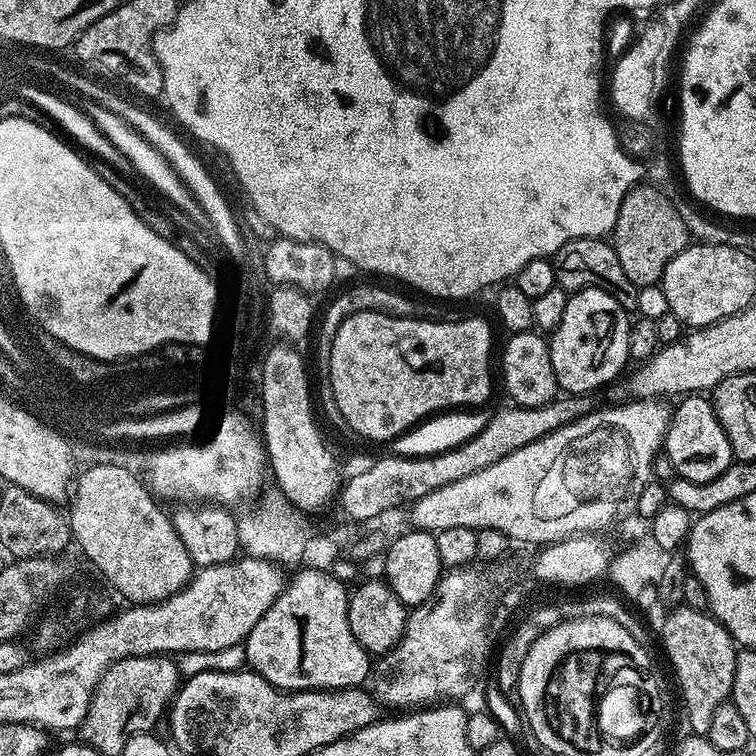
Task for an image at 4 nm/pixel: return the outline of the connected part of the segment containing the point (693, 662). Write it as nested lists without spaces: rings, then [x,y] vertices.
[[[681,606],[667,613],[660,636],[664,639],[664,652],[676,671],[680,692],[684,695],[684,708],[688,711],[688,724],[693,733],[707,736],[714,710],[732,695],[737,645],[716,617],[707,611]]]

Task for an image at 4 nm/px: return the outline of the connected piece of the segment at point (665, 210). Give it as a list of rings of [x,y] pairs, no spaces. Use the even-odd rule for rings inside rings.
[[[641,182],[628,191],[626,198],[622,198],[616,225],[610,233],[610,243],[618,254],[618,262],[622,262],[626,278],[641,289],[663,281],[666,266],[688,247],[690,235],[673,201],[647,182]]]

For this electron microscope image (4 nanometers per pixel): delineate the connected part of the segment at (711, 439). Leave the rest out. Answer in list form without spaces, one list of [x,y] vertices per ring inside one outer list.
[[[688,394],[677,404],[680,405],[673,407],[670,412],[663,451],[673,463],[676,476],[686,478],[690,482],[710,482],[710,478],[718,478],[722,470],[734,463],[730,442],[714,414],[711,399],[707,395]]]

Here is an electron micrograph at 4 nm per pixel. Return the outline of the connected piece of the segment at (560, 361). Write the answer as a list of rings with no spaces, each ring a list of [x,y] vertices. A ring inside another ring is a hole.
[[[583,288],[581,292],[573,292],[566,302],[566,314],[562,314],[562,322],[551,333],[548,349],[550,362],[554,362],[554,374],[557,385],[568,394],[592,394],[595,388],[608,384],[620,371],[625,371],[624,363],[629,363],[628,330],[629,313],[606,290]]]

